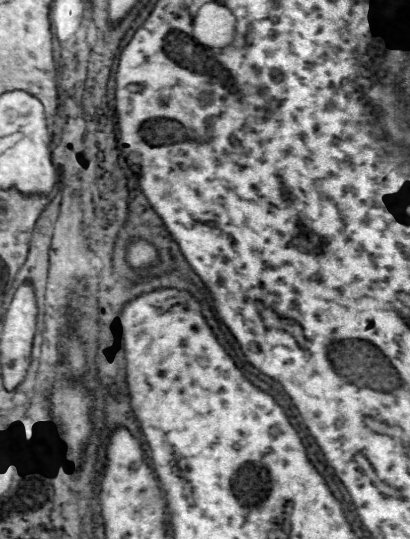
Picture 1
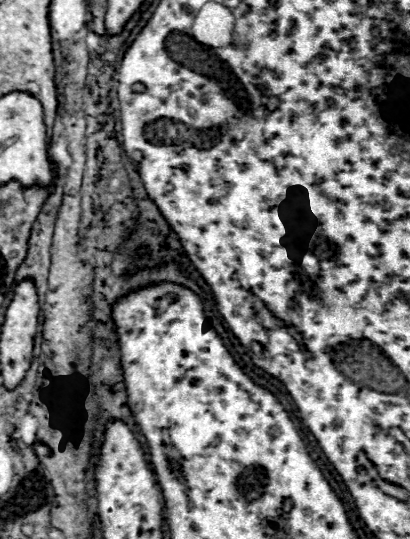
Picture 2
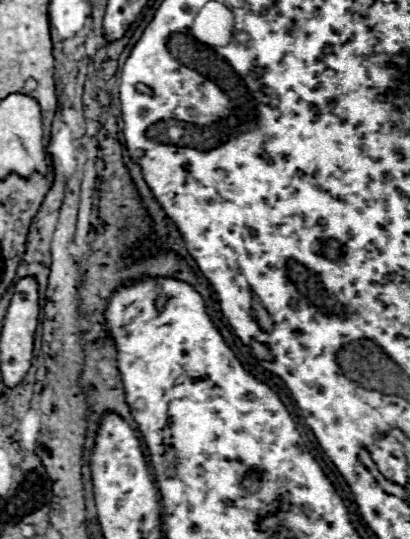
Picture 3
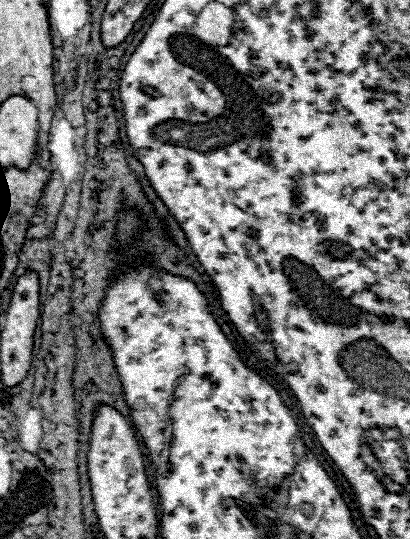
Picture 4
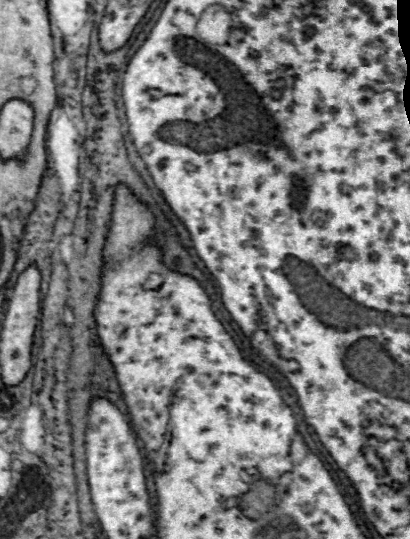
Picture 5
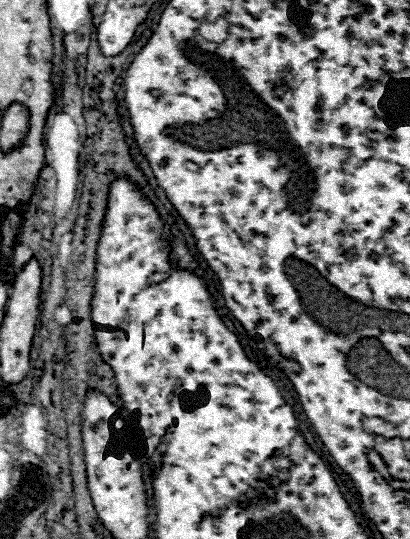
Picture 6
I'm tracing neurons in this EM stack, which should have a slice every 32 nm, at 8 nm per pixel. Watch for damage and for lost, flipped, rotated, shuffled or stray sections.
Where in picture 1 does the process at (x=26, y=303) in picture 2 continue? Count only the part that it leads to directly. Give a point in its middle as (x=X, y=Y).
(x=16, y=341)

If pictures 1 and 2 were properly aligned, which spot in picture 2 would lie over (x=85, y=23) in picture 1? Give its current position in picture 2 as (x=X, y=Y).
(x=85, y=23)

